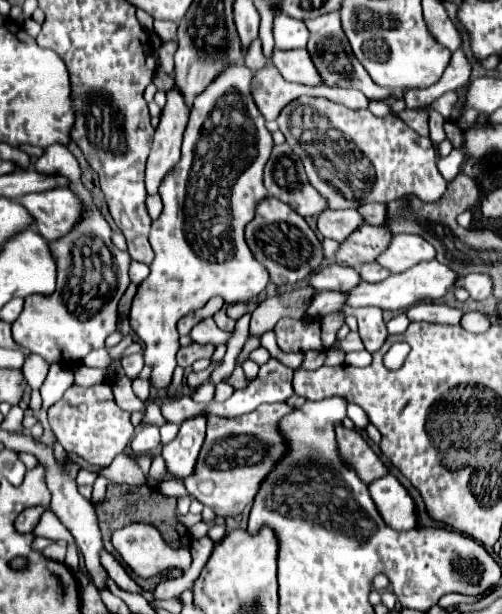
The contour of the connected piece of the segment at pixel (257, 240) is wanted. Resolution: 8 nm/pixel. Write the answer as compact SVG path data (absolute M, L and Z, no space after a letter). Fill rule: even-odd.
M265 198L259 204L259 210L255 218L249 222L245 234L251 252L263 266L267 266L271 282L277 286L295 284L315 274L323 266L323 246L317 240L315 232L309 228L303 216L299 216L291 206L283 204L277 198Z

